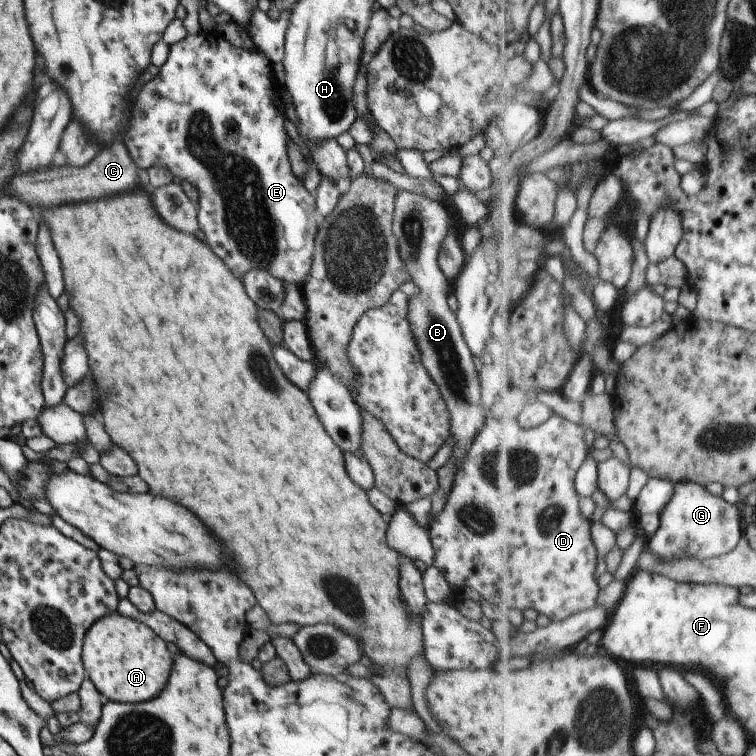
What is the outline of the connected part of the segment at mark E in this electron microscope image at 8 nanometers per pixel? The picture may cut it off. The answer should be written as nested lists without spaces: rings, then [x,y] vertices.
[[[200,31],[194,36],[188,34],[184,40],[178,40],[176,44],[170,44],[169,54],[166,62],[159,68],[158,74],[149,82],[142,85],[142,90],[138,94],[136,106],[134,106],[134,118],[132,126],[128,130],[128,138],[124,140],[128,152],[136,160],[140,168],[150,168],[150,166],[165,166],[172,172],[173,176],[178,176],[182,181],[187,180],[196,186],[199,201],[198,222],[200,230],[206,234],[206,242],[210,244],[212,252],[224,262],[228,270],[238,272],[243,279],[252,270],[266,271],[274,278],[281,280],[284,284],[302,284],[309,277],[312,270],[314,247],[318,234],[320,218],[315,205],[315,195],[306,190],[303,182],[300,182],[292,170],[288,156],[288,133],[284,127],[286,119],[286,107],[280,95],[281,87],[275,79],[273,73],[273,63],[270,58],[260,52],[257,47],[247,49],[236,47],[227,41],[220,33]]]

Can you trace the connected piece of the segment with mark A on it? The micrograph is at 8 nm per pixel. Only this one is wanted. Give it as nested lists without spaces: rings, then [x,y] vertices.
[[[118,611],[90,625],[83,642],[83,665],[87,677],[109,701],[136,704],[156,698],[164,690],[172,672],[173,656],[149,626],[122,616]]]

